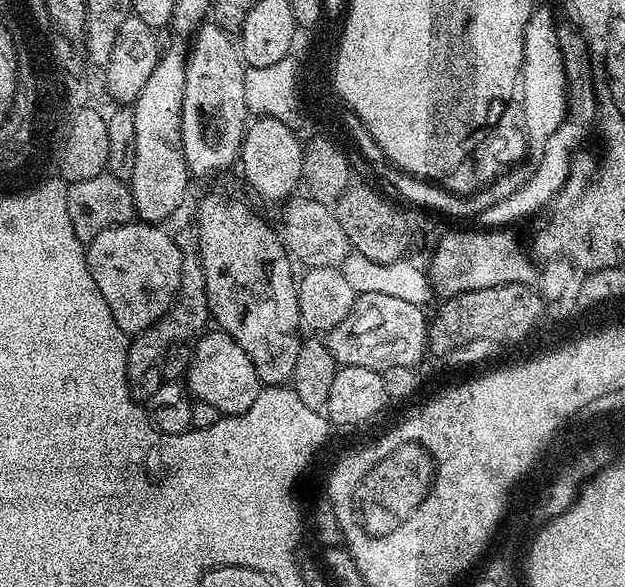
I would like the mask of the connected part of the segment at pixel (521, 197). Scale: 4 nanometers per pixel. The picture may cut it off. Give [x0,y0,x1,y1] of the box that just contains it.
[475,18,599,229]

